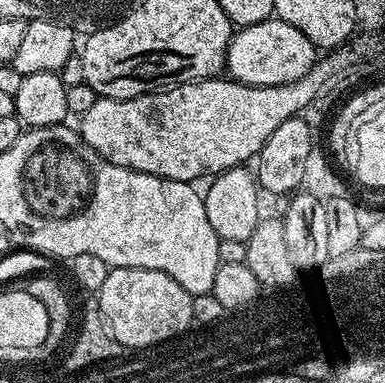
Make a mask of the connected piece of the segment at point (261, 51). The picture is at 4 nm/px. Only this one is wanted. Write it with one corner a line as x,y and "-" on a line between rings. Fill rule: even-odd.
271,19
255,25
241,26
231,36
230,46
226,52
225,72
231,78
245,85
287,85
304,75
316,64
316,50
296,27
288,23

